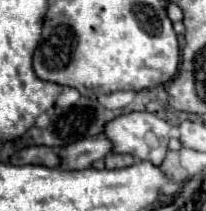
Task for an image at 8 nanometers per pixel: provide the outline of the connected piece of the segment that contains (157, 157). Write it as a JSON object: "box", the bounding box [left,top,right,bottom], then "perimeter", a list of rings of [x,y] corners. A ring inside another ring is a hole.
{"box":[105,112,171,166],"perimeter":[[[129,112],[105,126],[107,138],[115,142],[113,152],[131,154],[137,160],[149,160],[157,166],[165,160],[167,142],[171,126],[149,114],[149,112]]]}

